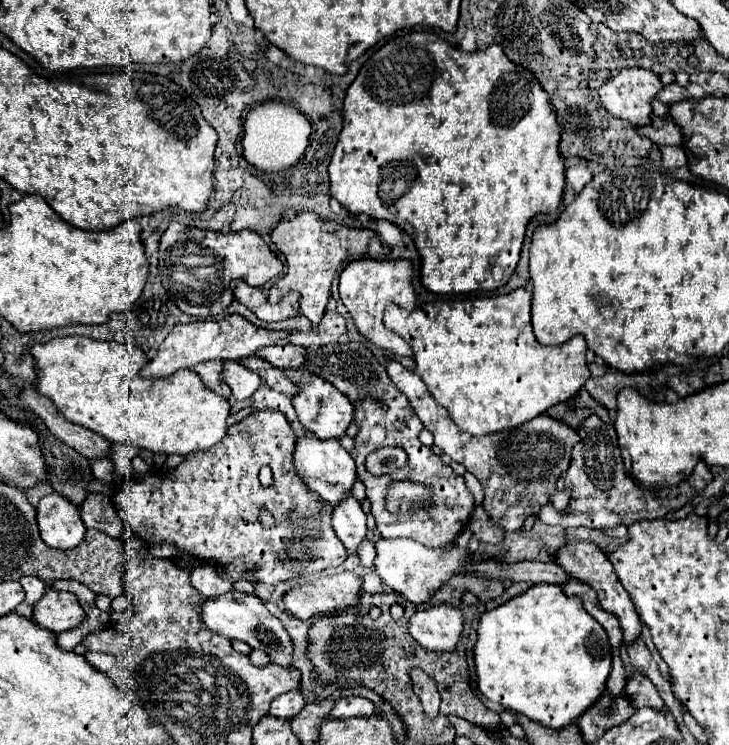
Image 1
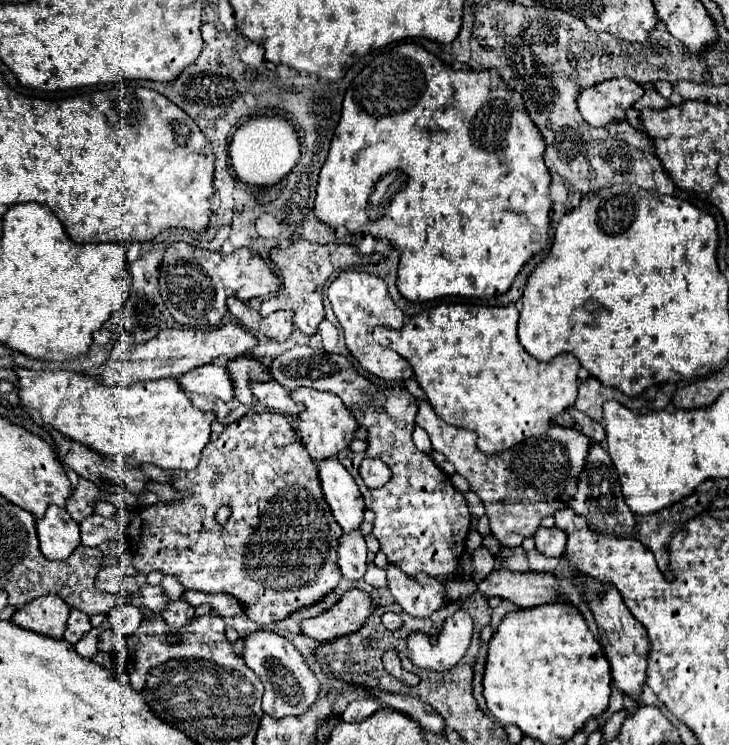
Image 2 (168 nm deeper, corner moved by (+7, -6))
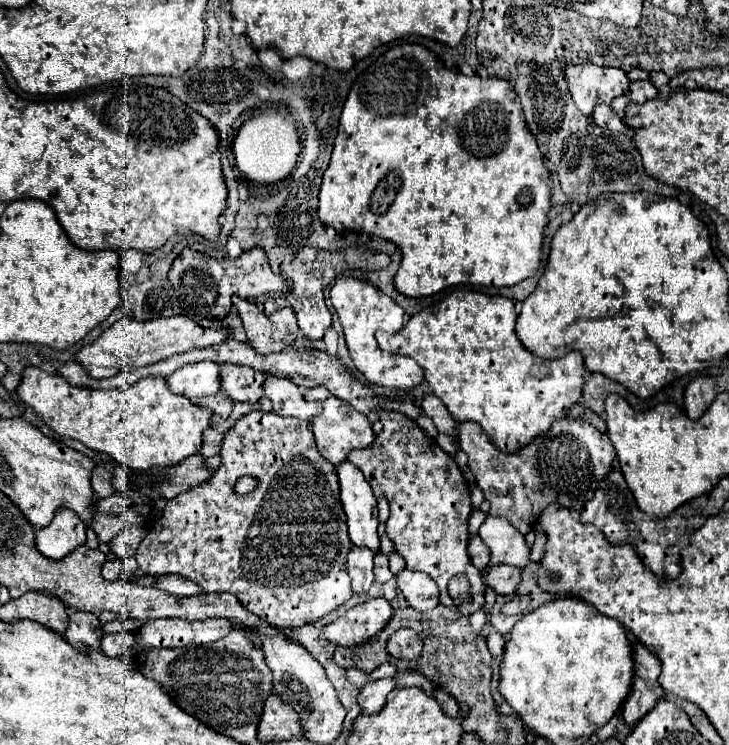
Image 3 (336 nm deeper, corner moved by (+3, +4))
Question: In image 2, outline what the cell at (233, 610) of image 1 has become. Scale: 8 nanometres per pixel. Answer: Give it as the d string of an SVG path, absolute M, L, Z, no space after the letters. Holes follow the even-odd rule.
M255 630L251 634L243 636L245 648L243 648L243 660L245 664L259 676L259 680L265 686L263 694L263 712L273 718L283 716L297 716L309 710L309 706L315 702L319 692L319 682L305 664L303 656L297 652L297 648L283 638L281 634L273 630Z

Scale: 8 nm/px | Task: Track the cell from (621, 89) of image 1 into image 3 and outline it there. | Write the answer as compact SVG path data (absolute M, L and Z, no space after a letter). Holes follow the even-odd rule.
M577 64L563 66L563 74L567 78L575 106L585 116L591 116L597 104L611 104L615 96L623 96L629 86L627 74L619 68Z

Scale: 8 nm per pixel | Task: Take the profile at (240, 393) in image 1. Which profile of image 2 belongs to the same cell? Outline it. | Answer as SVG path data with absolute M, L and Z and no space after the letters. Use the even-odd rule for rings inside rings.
M215 364L199 366L199 368L183 374L183 378L179 378L179 382L187 392L215 396L215 398L221 398L223 402L231 402L235 398L235 394L233 394L235 386L233 386L233 380L225 366L215 366Z

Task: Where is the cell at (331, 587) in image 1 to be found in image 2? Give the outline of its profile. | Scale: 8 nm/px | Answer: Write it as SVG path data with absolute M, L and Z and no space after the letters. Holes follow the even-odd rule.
M351 588L329 610L321 612L315 618L301 620L299 626L313 640L327 642L337 636L359 630L365 624L371 610L373 610L373 604L369 594L365 594L359 588Z

